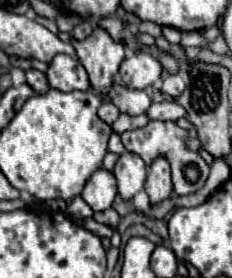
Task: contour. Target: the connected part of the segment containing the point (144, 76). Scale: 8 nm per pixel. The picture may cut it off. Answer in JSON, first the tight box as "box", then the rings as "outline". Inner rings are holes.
{"box":[120,51,164,89],"outline":[[[144,51],[126,57],[120,65],[120,75],[124,85],[132,89],[152,87],[154,83],[158,83],[162,71],[164,71],[162,63],[152,53],[144,53]]]}

